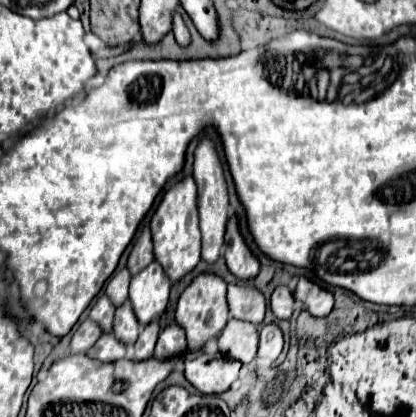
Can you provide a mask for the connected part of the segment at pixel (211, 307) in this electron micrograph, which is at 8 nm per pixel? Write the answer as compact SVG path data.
M201 273L197 275L187 289L181 293L177 303L177 323L185 327L187 331L187 345L193 351L201 351L207 341L215 339L221 329L225 327L229 319L229 307L227 307L227 283L215 275L215 273Z

